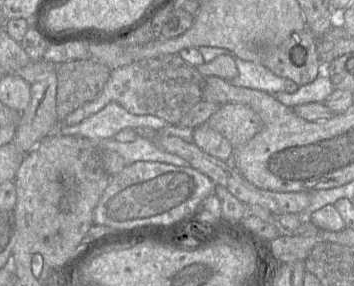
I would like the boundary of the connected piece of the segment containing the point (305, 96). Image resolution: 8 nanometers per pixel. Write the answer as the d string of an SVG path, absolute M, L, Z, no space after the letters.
M323 72L313 82L300 86L294 93L289 94L281 91L271 95L285 106L293 108L301 104L323 103L333 90L330 79Z

